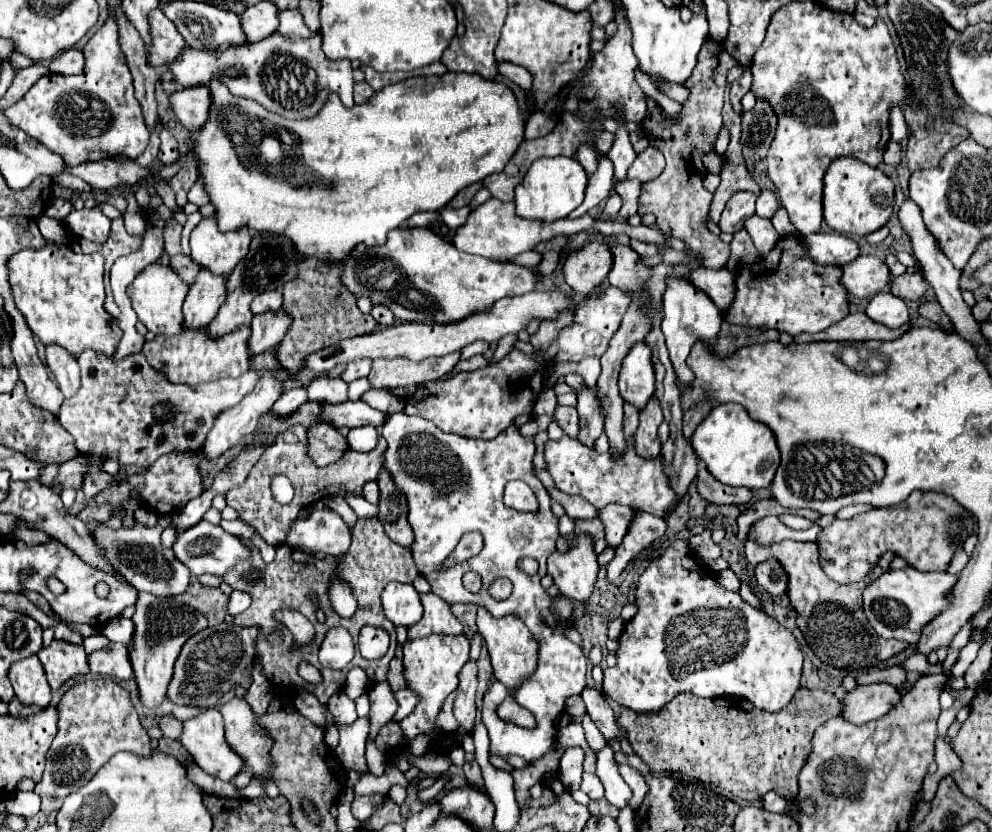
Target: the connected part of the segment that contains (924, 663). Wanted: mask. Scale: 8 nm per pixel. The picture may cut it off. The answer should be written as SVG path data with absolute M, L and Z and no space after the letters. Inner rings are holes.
M916 653L911 657L905 659L905 661L901 661L901 663L897 663L897 665L901 665L903 669L907 672L907 681L902 685L897 687L899 691L903 694L904 690L908 688L910 685L914 684L915 679L919 674L939 674L941 672L941 667L943 666L942 662L938 662L935 665L929 663L928 659L923 654Z

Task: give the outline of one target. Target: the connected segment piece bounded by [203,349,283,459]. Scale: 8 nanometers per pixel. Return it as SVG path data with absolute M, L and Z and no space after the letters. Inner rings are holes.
M269 349L267 353L261 353L259 357L255 357L255 359L253 359L253 365L255 365L255 369L259 371L261 381L259 381L259 385L255 387L253 393L249 393L239 405L227 409L227 413L223 413L223 417L219 417L219 421L215 421L211 433L207 435L207 441L205 441L205 445L203 445L203 453L205 453L207 459L217 459L217 457L221 457L227 449L239 445L243 437L255 433L259 417L261 417L263 413L267 413L267 409L271 409L271 405L273 405L273 403L279 399L279 395L283 393L279 381L275 381L275 371L281 369L279 361L275 359L275 349Z

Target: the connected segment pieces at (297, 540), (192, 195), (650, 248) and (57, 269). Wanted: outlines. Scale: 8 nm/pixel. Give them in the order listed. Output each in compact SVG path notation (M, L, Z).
M313 509L311 515L307 519L297 519L291 529L287 531L287 539L285 539L287 545L295 547L295 549L303 549L305 553L317 553L317 551L323 551L323 553L329 553L329 555L343 555L349 545L351 545L351 531L347 529L345 521L331 509Z
M195 183L195 185L191 187L191 191L189 191L189 201L191 201L193 205L197 205L197 207L201 207L201 205L209 203L209 197L207 197L207 193L203 193L203 185Z
M631 239L631 247L641 255L641 257L653 257L657 255L657 247L653 243L643 243L637 239Z
M47 243L43 249L25 249L11 257L11 289L17 309L43 345L59 345L73 357L79 357L85 349L103 355L115 353L123 331L103 307L103 265L105 259L99 253L77 255L55 243Z

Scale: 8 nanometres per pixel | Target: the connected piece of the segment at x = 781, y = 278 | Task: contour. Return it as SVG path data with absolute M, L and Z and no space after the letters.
M781 237L765 261L737 271L737 295L725 311L725 319L737 325L779 329L789 335L823 331L849 313L847 289L839 279L841 267L817 265L803 253L799 237Z

